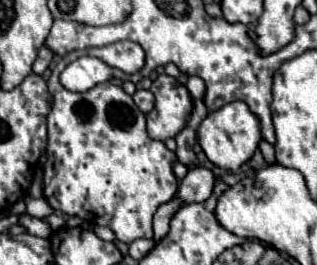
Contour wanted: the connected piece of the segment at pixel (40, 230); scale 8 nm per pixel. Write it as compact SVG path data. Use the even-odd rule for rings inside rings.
M22 213L22 215L20 215L18 225L22 225L30 235L44 237L44 239L46 239L46 237L50 237L50 233L52 233L52 229L50 229L50 225L48 225L48 223L44 223L44 221L36 219L36 217L30 217L28 213Z

